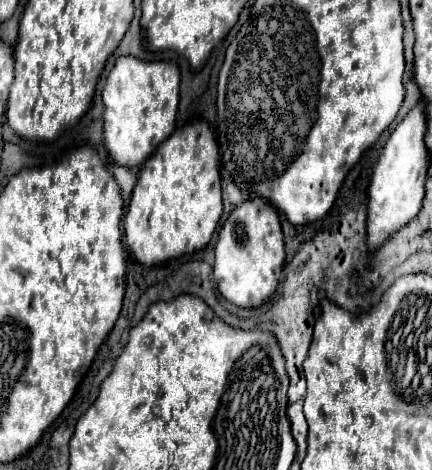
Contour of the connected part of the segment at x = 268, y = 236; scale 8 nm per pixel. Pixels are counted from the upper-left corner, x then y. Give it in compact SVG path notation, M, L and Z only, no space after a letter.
M252 198L232 210L224 222L214 250L214 282L218 292L240 308L258 308L274 292L284 266L284 236L276 208L266 200Z

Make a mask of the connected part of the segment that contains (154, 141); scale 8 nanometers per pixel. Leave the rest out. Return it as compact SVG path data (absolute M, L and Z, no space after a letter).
M122 56L112 68L104 98L104 144L120 166L140 166L172 132L179 104L180 71L172 61L144 61Z

